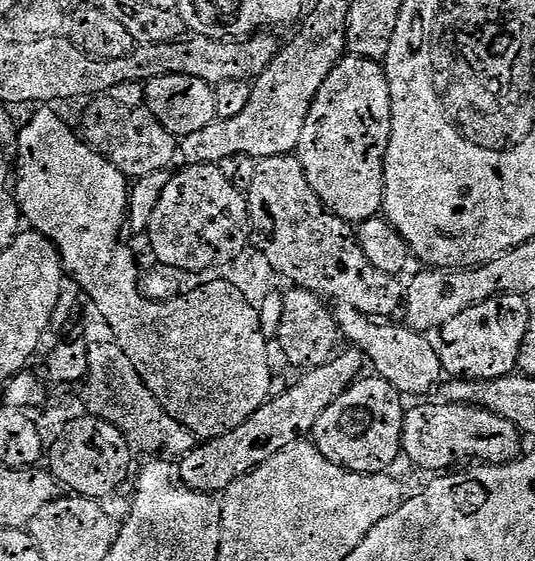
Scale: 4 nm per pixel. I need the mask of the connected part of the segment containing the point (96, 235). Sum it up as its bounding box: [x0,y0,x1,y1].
[16,107,132,261]

